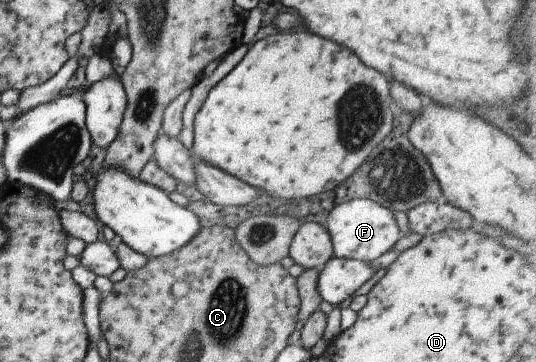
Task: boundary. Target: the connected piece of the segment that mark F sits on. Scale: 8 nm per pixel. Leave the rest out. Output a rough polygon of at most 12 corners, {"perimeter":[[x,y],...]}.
{"perimeter":[[369,199],[336,204],[323,225],[332,256],[371,262],[402,237]]}

